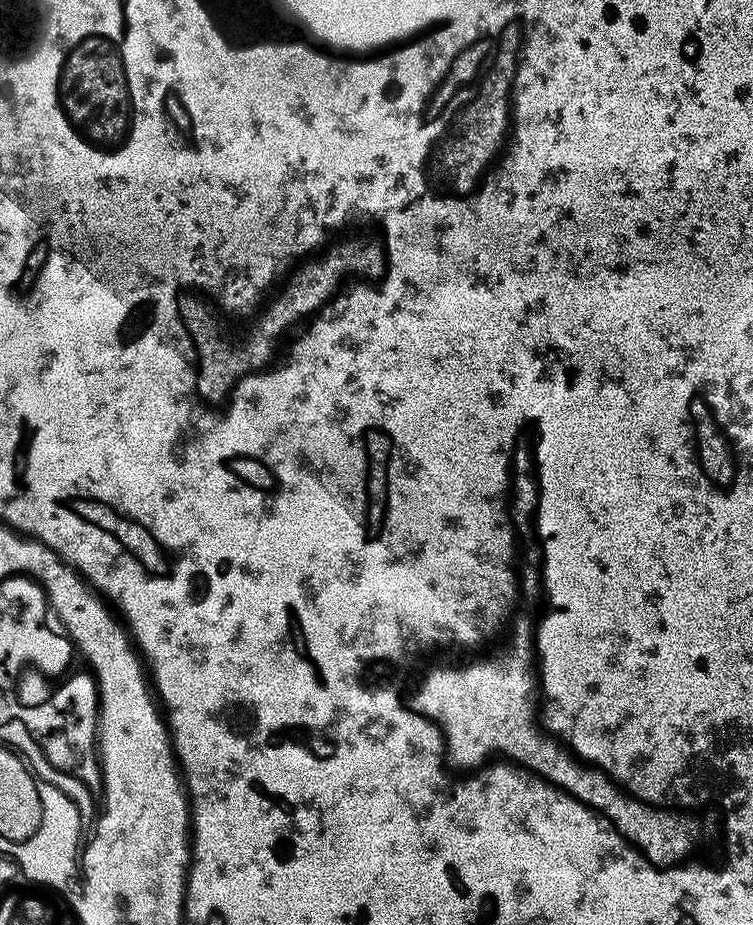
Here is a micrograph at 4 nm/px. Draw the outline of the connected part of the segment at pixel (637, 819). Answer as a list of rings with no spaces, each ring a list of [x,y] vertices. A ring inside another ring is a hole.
[[[579,756],[572,760],[572,764],[576,764],[576,772],[580,772],[580,776],[576,776],[576,780],[572,780],[572,784],[568,784],[568,793],[574,798],[578,798],[587,808],[593,808],[617,832],[634,834],[634,839],[640,840],[640,844],[644,844],[644,848],[648,848],[648,852],[652,852],[652,856],[656,856],[656,860],[676,860],[676,856],[684,856],[684,852],[688,852],[688,848],[692,848],[692,836],[688,836],[688,824],[684,824],[684,820],[676,820],[676,816],[664,816],[664,812],[652,812],[652,808],[644,805],[643,799],[629,794],[607,772],[581,760]]]

